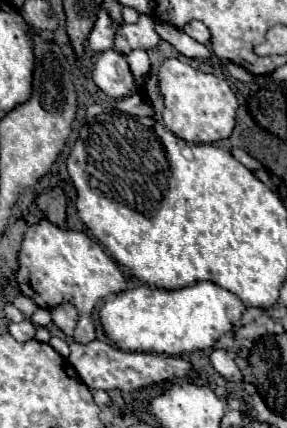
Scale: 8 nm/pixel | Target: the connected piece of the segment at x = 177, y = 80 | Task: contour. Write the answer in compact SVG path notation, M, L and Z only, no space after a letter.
M172 58L162 64L162 68L158 72L158 80L160 80L164 104L166 104L164 124L178 138L182 138L186 142L212 144L212 142L224 140L232 134L238 100L222 78L198 72L192 66Z

